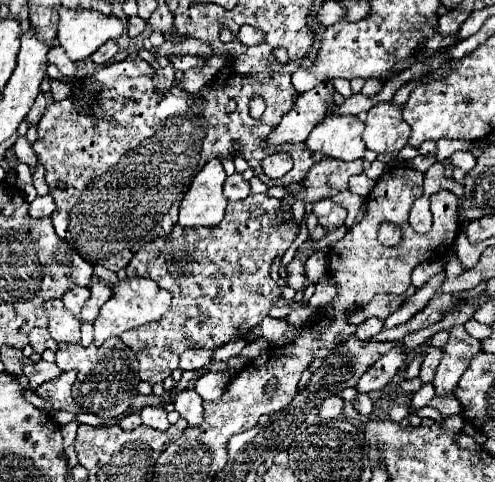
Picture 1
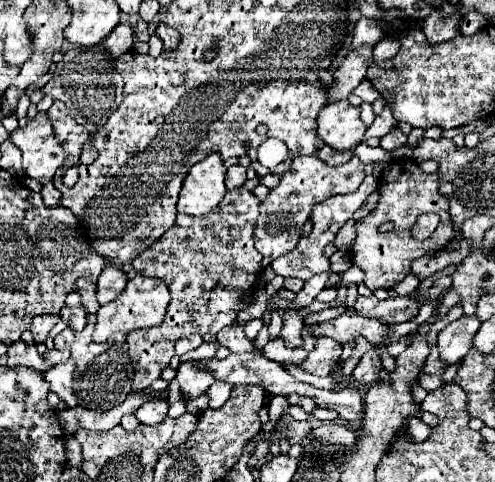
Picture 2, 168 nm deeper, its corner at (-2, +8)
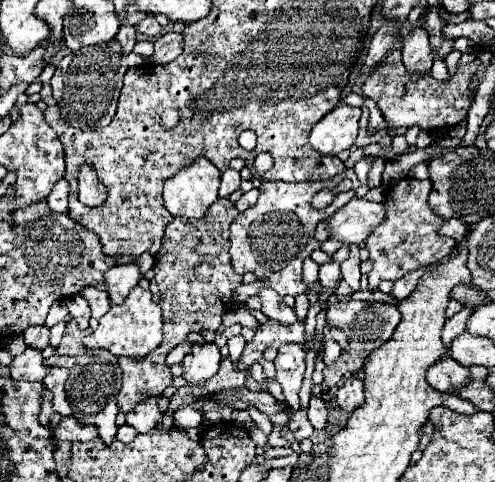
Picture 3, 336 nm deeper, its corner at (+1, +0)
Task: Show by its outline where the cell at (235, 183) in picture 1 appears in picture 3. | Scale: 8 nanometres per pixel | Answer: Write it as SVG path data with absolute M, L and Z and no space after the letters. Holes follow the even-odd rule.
M226 170L222 174L222 184L220 184L220 196L230 196L234 190L240 188L240 172L236 170Z

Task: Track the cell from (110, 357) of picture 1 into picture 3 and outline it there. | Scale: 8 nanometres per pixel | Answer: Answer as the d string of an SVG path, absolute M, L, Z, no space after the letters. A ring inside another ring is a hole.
M74 320L66 325L65 333L57 348L58 355L68 355L76 360L74 368L70 370L68 384L66 384L66 396L72 408L72 416L80 420L82 424L94 424L98 426L100 438L104 442L110 442L116 436L116 414L118 414L118 400L116 392L120 392L120 364L118 358L112 356L108 350L88 350L82 344L82 338L90 334L90 328L80 330Z

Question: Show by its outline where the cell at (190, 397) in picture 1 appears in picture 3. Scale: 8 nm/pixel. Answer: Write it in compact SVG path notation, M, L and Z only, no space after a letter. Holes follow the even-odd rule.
M194 344L190 354L182 360L182 378L190 384L196 386L200 382L210 380L218 368L220 368L220 350L216 344Z

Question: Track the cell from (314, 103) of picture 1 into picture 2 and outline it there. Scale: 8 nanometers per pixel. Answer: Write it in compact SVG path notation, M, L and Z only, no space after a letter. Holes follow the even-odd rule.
M363 44L357 50L353 50L341 64L341 68L335 70L335 84L327 88L329 102L347 98L365 80L365 72L371 64L373 64L373 46Z

